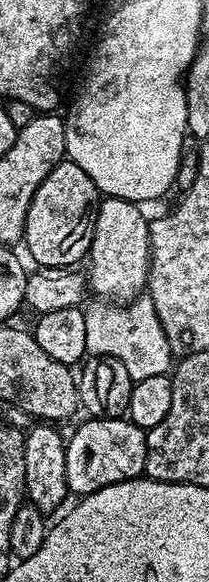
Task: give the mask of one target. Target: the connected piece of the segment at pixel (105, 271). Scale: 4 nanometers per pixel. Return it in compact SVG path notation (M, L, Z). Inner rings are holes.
M106 196L100 201L96 209L94 236L87 255L88 262L87 278L90 289L103 295L100 297L117 302L130 302L146 289L148 270L151 268L150 223L143 218L142 207L138 203L116 196Z

